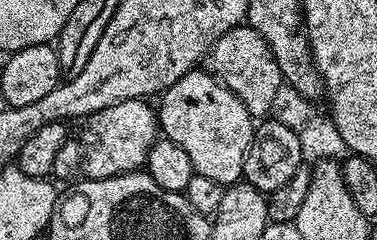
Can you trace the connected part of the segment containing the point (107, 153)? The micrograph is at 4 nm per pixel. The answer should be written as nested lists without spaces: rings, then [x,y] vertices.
[[[147,99],[127,100],[106,110],[98,110],[83,121],[84,167],[83,175],[90,180],[114,178],[127,172],[141,171],[148,163],[150,146],[158,138],[158,112]]]

